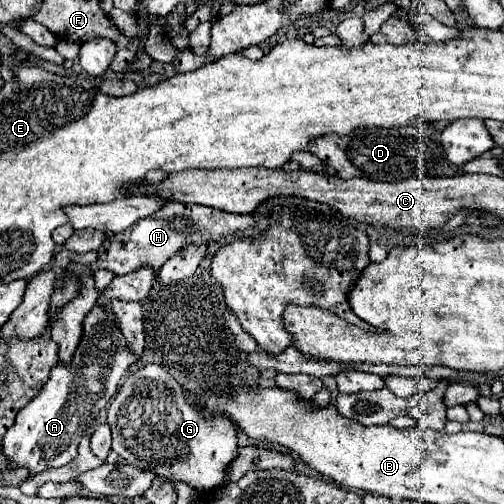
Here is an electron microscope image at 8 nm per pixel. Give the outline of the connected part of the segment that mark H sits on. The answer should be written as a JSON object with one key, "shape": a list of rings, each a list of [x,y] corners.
{"shape":[[[168,201],[158,215],[146,217],[144,221],[138,221],[130,229],[126,229],[120,235],[114,235],[104,241],[104,245],[98,249],[98,269],[108,269],[114,275],[126,275],[138,267],[152,265],[156,271],[160,265],[174,257],[178,249],[186,243],[212,243],[212,241],[222,241],[224,237],[250,227],[254,221],[248,215],[236,215],[228,211],[220,211],[214,207],[204,207],[204,205],[190,205],[190,203],[178,203],[178,201]]]}

